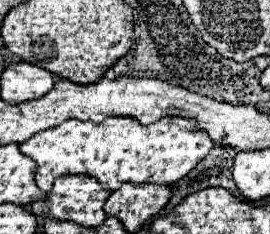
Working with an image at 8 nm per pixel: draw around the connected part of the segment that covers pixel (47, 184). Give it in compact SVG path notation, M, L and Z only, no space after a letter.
M108 118L100 124L66 120L60 126L54 126L54 128L34 134L30 140L20 144L20 152L30 156L36 162L34 178L36 178L36 184L44 192L52 190L52 184L58 176L68 176L68 174L92 176L110 192L118 190L120 184L124 184L124 182L130 182L130 184L152 182L152 184L172 186L174 182L184 178L214 146L208 140L206 132L196 132L194 126L196 124L192 124L192 120L182 120L182 118L164 118L164 120L150 124L150 126L142 126L142 124L138 124L138 120L132 120L132 118Z

